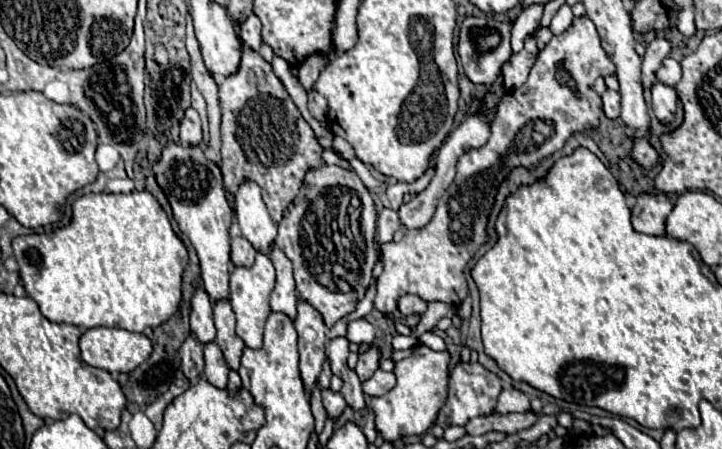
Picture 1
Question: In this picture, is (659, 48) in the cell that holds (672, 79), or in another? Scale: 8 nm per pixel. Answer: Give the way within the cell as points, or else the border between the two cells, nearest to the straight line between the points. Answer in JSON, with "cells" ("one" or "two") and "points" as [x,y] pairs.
{"cells":"two","points":[[657,81],[656,73],[658,72],[658,69],[660,69],[660,67],[662,66],[664,59],[666,59],[666,57],[669,57]]}

